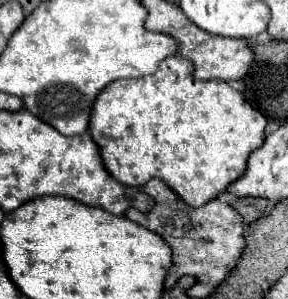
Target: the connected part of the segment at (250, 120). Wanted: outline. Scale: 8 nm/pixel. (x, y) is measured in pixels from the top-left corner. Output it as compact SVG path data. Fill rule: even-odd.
M173 54L173 56L165 58L165 60L159 64L159 68L157 68L153 74L149 74L149 76L111 82L107 88L103 88L103 92L95 98L95 104L91 106L89 134L91 134L93 142L101 148L101 158L103 158L103 164L105 164L107 172L109 172L117 182L121 182L123 186L141 188L141 184L149 182L151 178L159 178L159 180L163 180L165 184L169 184L169 188L171 188L187 206L199 208L201 204L207 204L209 200L215 200L221 192L227 190L227 186L229 186L231 182L235 182L235 180L245 172L249 154L251 154L253 150L257 150L257 148L265 142L265 124L267 124L267 118L261 116L257 110L249 108L249 106L245 104L245 98L241 96L241 92L233 90L227 82L197 80L197 78L193 78L191 72L193 72L193 64L189 64L189 60L185 60L185 58L179 56L179 54Z

